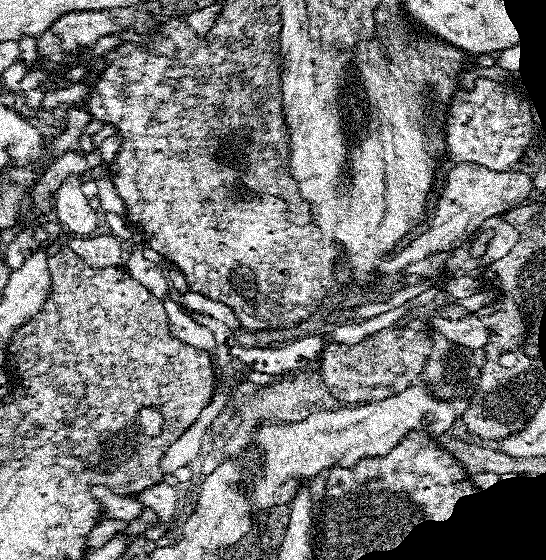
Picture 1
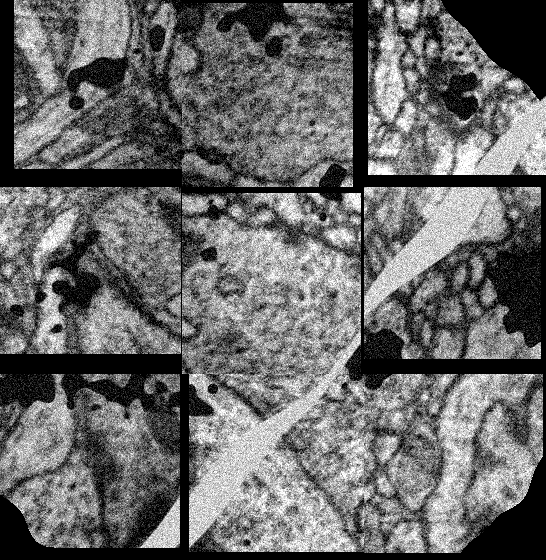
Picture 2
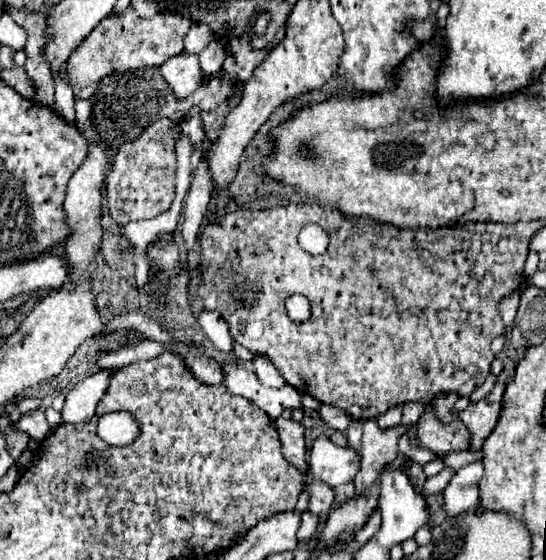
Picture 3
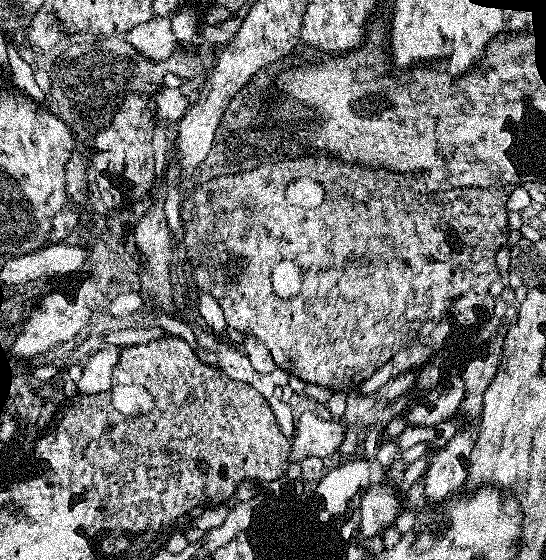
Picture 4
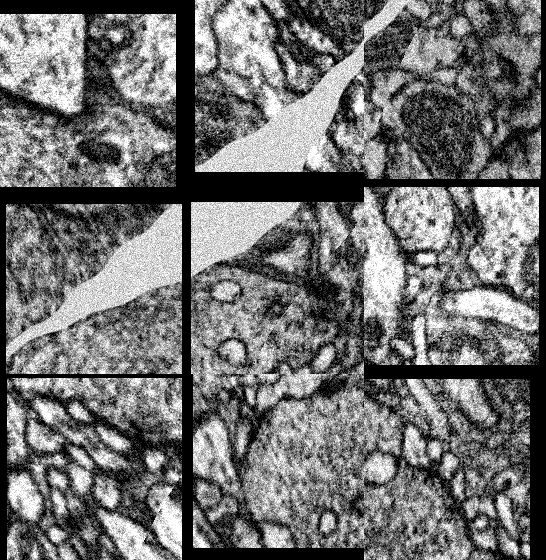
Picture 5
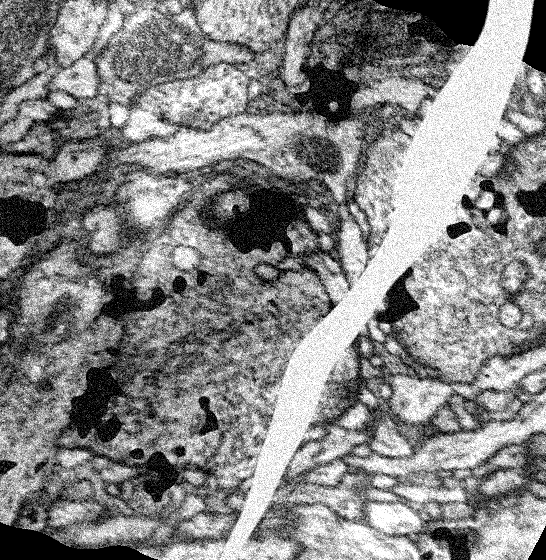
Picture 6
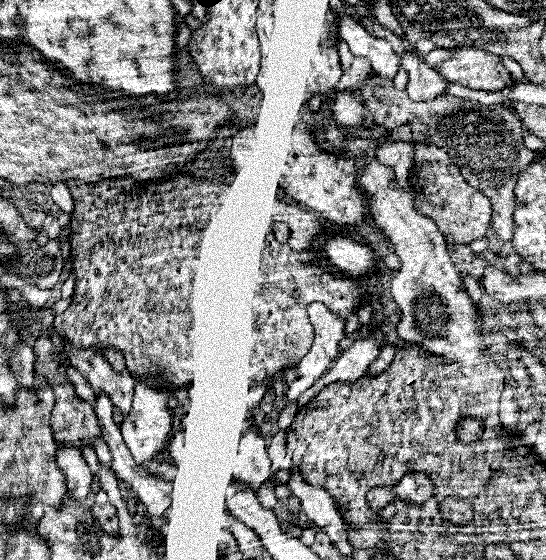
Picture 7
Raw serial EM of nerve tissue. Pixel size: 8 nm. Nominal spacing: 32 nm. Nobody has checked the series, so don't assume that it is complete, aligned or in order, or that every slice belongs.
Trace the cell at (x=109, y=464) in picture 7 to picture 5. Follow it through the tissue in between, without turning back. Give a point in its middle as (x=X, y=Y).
(x=59, y=479)

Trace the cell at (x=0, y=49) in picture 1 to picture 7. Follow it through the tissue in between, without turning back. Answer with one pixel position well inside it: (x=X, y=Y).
(x=79, y=480)

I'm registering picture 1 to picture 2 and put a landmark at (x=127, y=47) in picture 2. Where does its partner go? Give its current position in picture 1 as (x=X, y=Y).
(x=225, y=458)

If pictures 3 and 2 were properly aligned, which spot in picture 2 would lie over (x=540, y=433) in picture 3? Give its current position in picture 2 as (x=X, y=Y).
(x=503, y=385)

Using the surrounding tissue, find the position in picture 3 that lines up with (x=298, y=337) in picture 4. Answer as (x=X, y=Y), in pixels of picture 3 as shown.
(x=311, y=357)

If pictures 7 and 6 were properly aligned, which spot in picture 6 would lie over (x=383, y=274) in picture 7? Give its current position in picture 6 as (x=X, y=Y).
(x=268, y=182)

